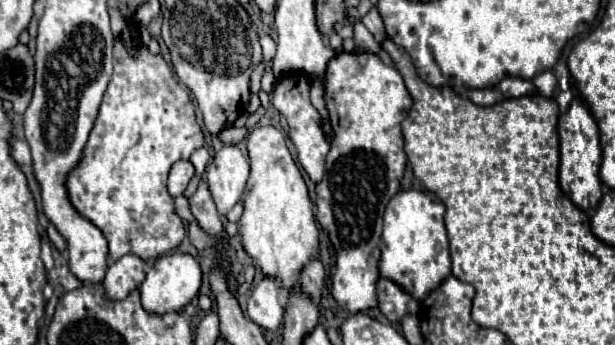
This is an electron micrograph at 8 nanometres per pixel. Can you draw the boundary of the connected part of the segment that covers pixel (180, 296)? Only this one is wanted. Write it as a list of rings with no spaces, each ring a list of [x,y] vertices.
[[[184,253],[162,255],[154,261],[144,283],[140,285],[142,307],[148,313],[154,313],[154,315],[164,315],[164,313],[170,313],[170,311],[178,313],[198,295],[200,283],[202,283],[202,271],[200,271],[198,261],[192,255],[184,255]]]

